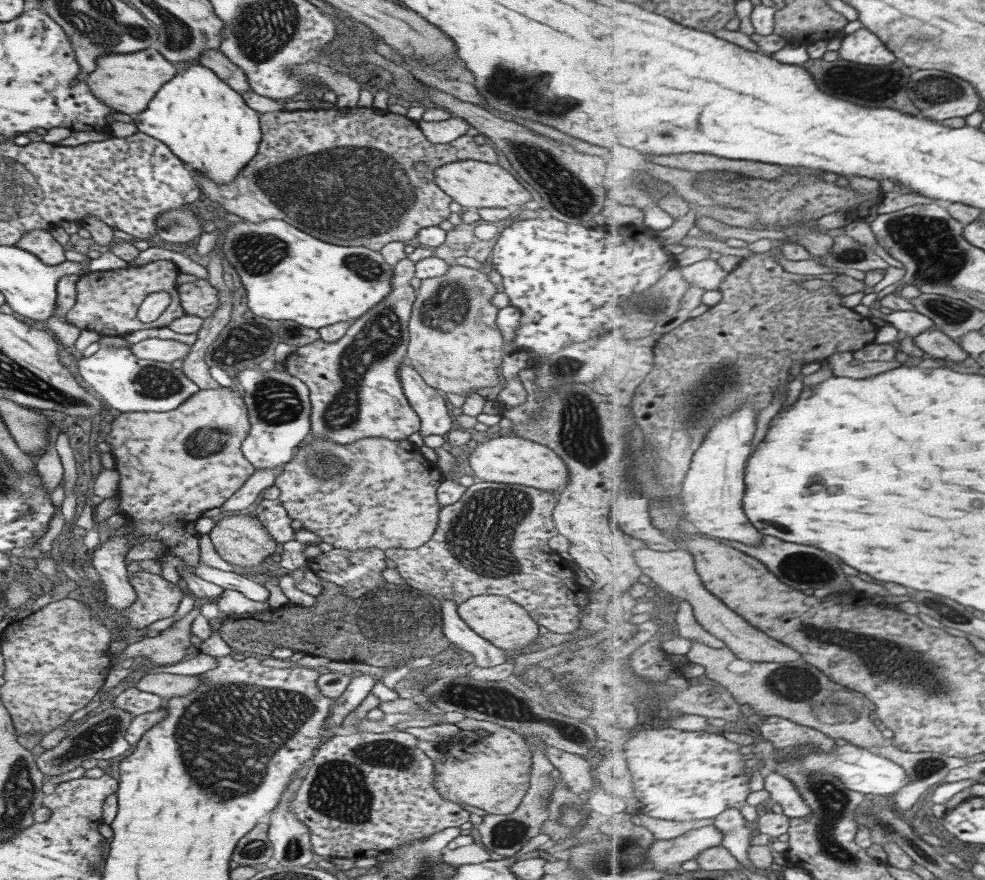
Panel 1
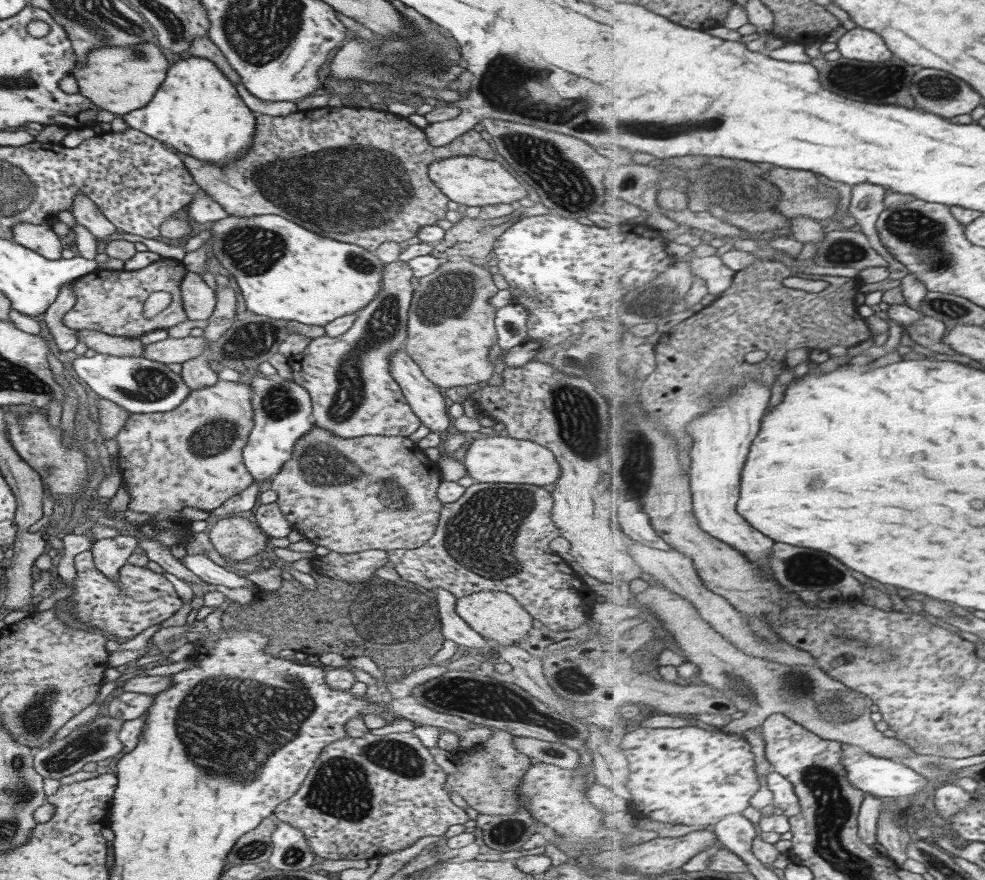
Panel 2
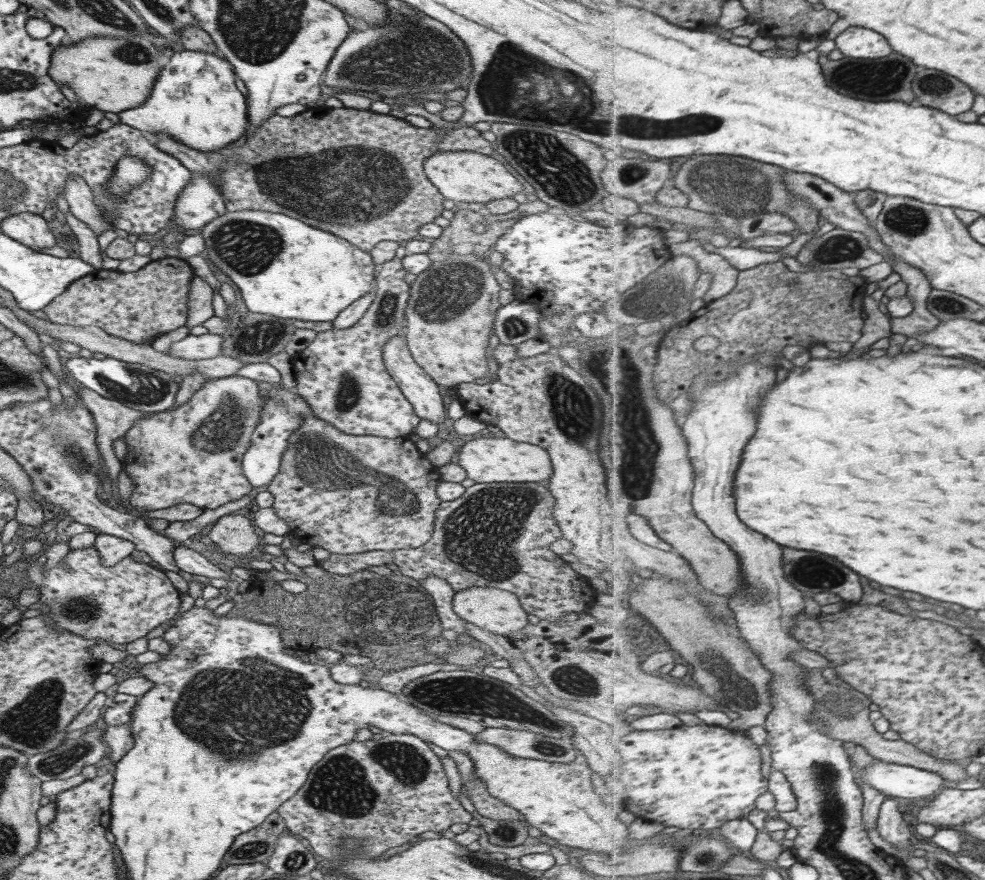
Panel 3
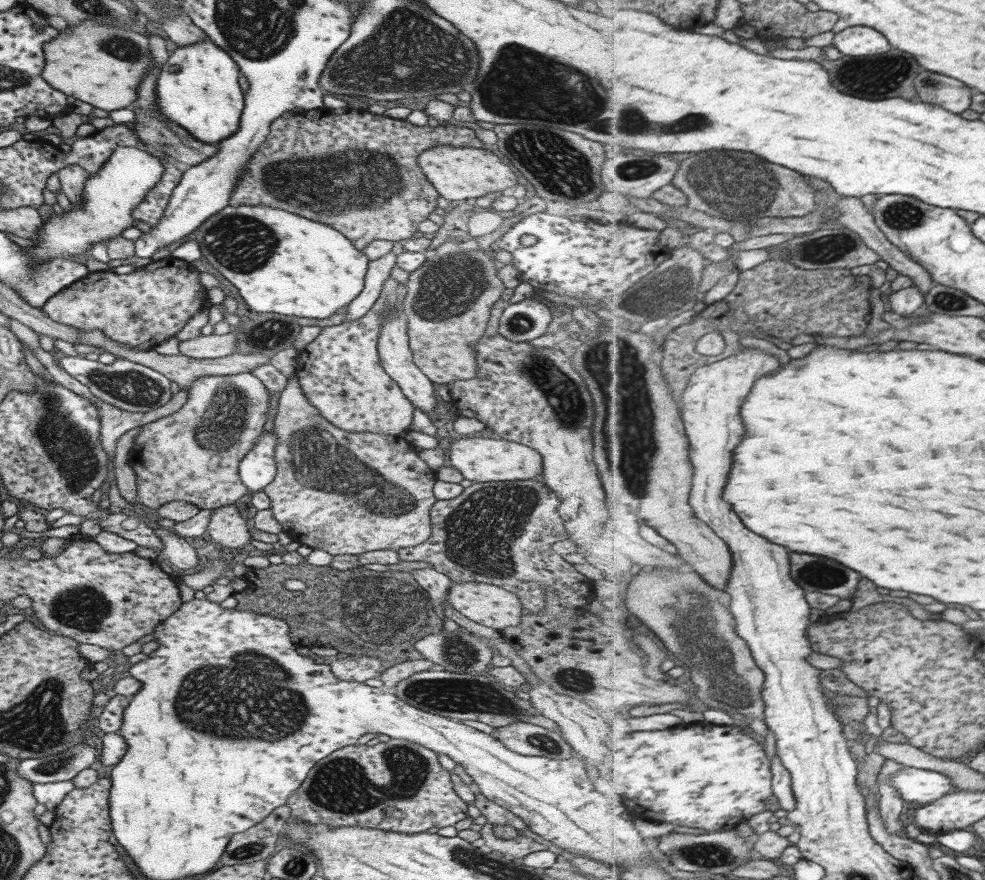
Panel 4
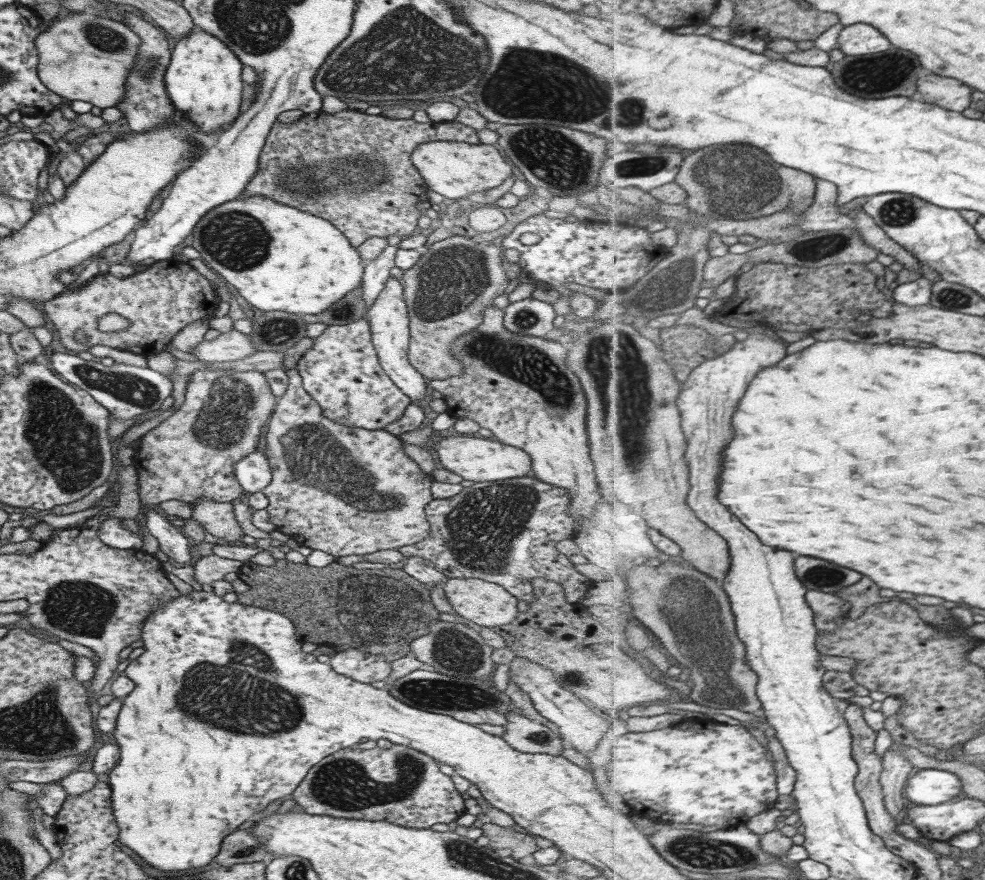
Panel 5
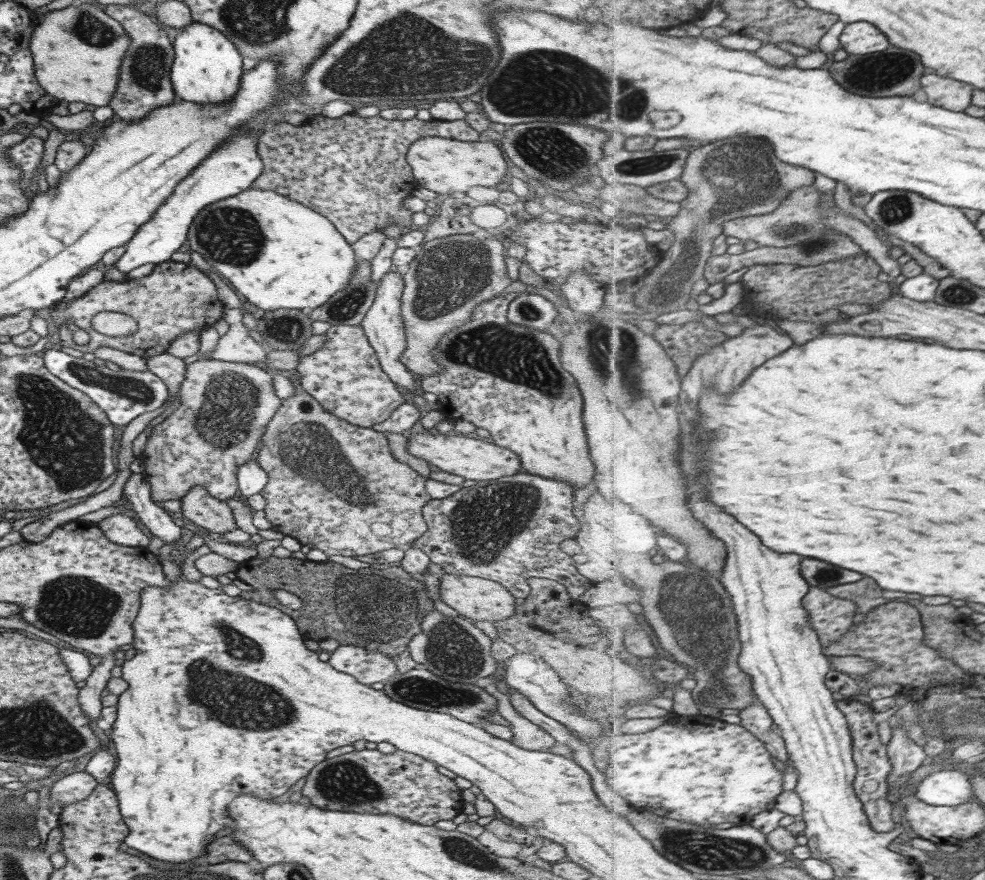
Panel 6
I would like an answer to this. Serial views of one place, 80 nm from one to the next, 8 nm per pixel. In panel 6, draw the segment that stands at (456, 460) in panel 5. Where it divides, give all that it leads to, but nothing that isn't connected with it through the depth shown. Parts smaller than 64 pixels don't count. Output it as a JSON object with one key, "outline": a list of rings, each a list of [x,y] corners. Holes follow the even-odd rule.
{"outline":[[[422,430],[411,433],[406,440],[406,451],[425,460],[427,464],[436,466],[439,470],[449,474],[462,476],[464,480],[482,481],[484,483],[496,478],[506,477],[522,472],[518,456],[506,448],[499,448],[486,440],[472,439],[461,434],[426,434]]]}

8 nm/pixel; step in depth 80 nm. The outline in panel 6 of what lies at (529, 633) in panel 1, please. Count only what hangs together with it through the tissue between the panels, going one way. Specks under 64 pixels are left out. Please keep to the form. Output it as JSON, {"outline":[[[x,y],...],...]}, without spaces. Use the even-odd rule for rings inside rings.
{"outline":[[[445,573],[437,578],[439,579],[439,599],[461,617],[472,622],[487,621],[493,623],[507,619],[514,614],[515,598],[497,582],[473,576],[457,576]]]}

